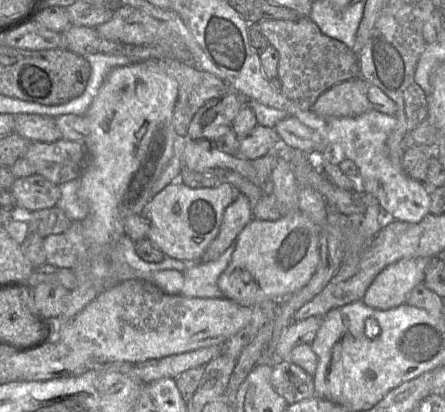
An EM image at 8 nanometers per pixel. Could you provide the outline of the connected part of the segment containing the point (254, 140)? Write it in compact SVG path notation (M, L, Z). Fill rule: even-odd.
M258 125L247 136L239 138L237 157L253 161L266 155L271 149L281 144L274 128Z

